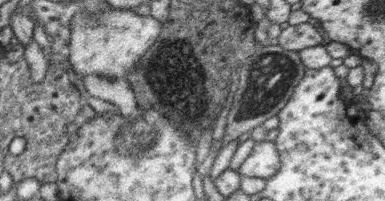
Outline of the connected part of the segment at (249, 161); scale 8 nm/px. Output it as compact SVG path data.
M263 141L254 145L238 172L242 177L259 177L268 180L280 169L281 160L274 142Z

